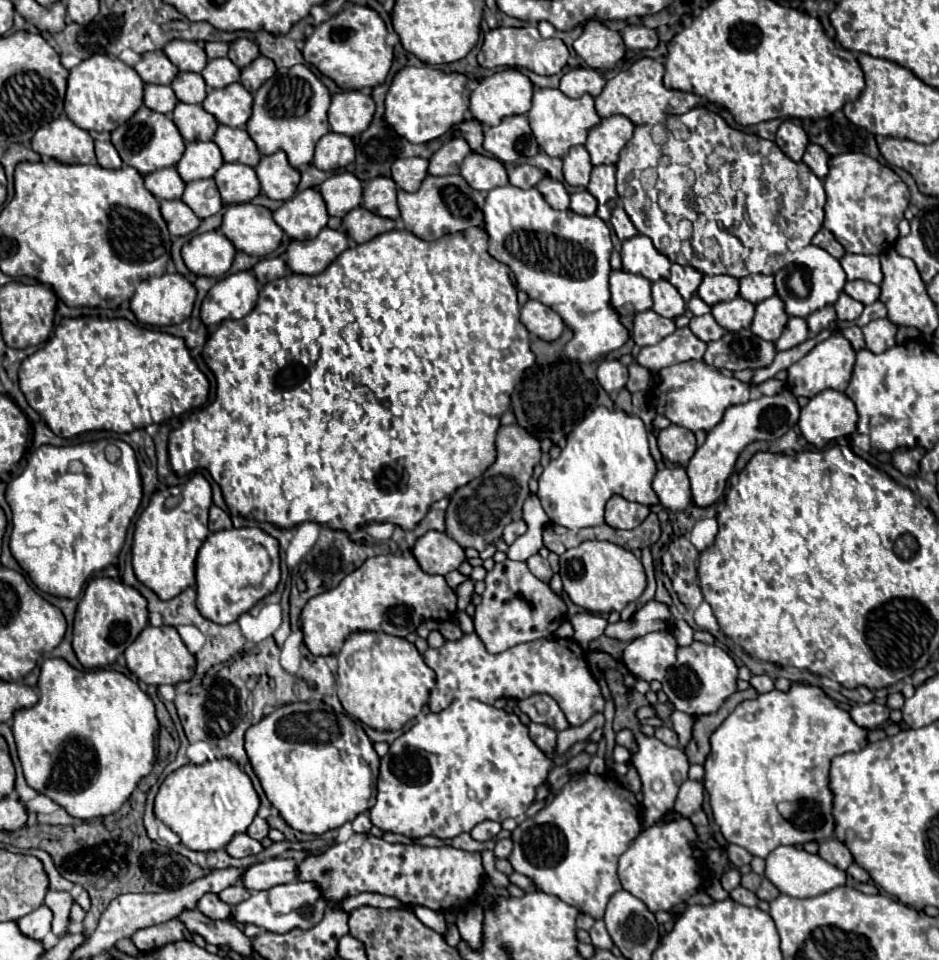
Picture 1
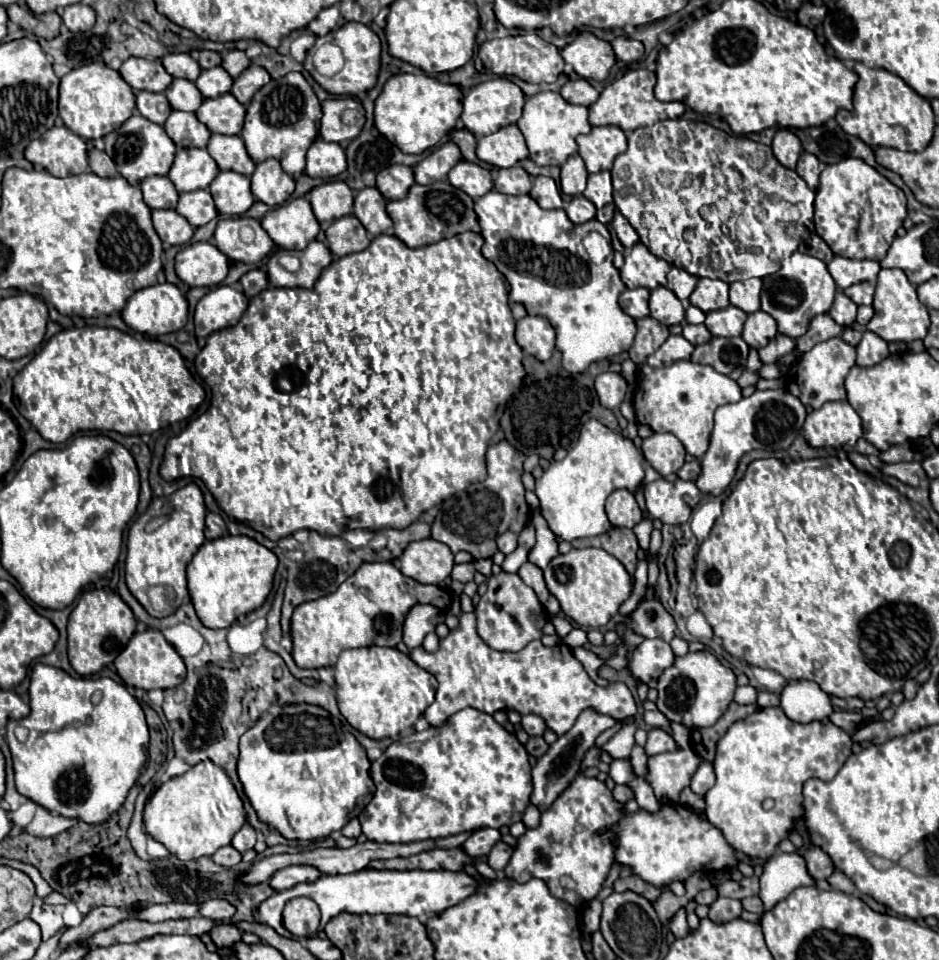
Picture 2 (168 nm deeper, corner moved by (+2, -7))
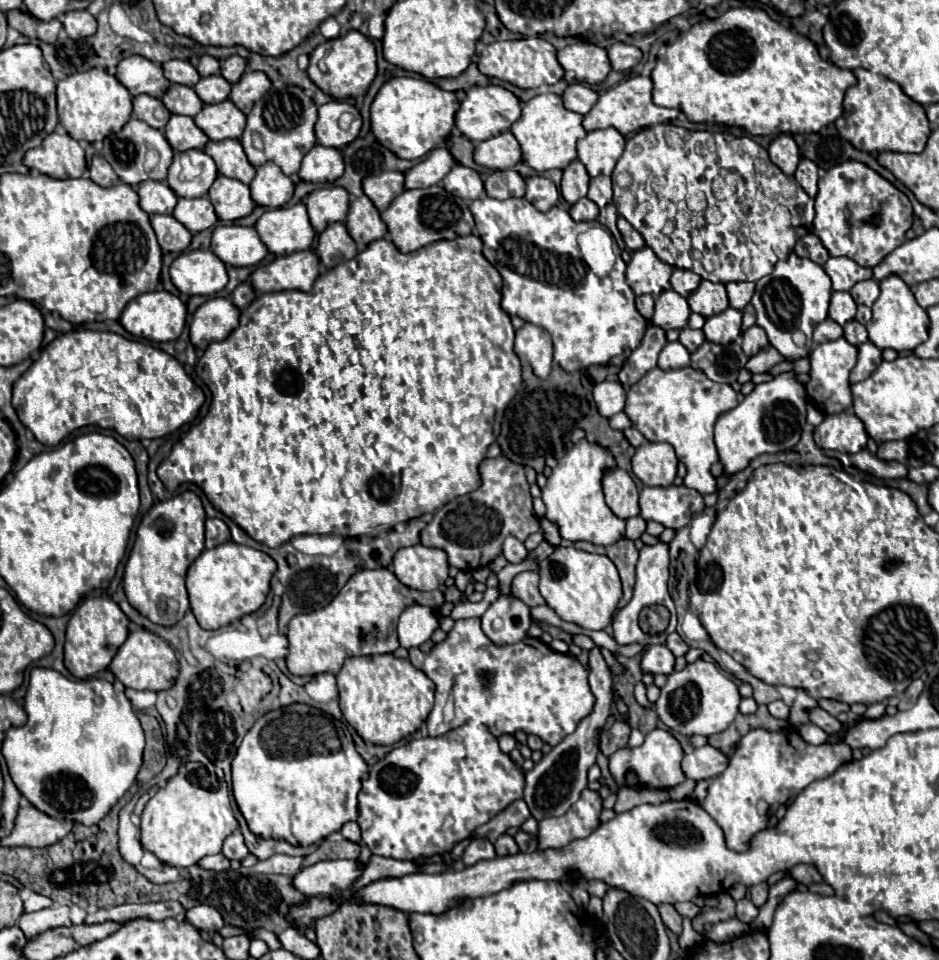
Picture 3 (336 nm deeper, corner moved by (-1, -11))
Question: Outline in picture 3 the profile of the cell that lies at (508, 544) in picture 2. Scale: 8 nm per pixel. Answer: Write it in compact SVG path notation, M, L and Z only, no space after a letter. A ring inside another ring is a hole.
M508 536L506 540L504 540L504 558L508 560L508 562L512 562L512 564L516 564L516 562L522 562L524 558L526 558L526 554L528 554L528 550L524 548L524 544L520 542L520 540L516 540L514 536Z

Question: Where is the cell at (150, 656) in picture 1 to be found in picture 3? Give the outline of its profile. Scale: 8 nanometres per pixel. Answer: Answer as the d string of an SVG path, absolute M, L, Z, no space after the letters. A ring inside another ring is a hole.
M132 630L126 638L126 642L118 648L112 664L112 674L126 686L134 690L166 690L174 684L178 678L178 660L174 648L164 642L160 636L156 636L150 630Z

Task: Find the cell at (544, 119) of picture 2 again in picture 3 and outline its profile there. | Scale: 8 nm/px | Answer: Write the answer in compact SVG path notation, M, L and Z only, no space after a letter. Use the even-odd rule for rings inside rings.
M538 94L522 106L520 118L512 124L510 132L522 148L522 160L536 172L552 168L564 170L576 158L576 140L586 136L582 116L564 108L562 98L556 94Z

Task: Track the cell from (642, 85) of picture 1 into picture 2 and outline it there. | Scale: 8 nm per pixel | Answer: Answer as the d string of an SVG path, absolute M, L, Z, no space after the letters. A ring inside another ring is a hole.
M629 70L625 76L607 84L595 104L589 106L589 122L591 126L619 126L625 132L631 132L641 126L651 126L659 120L673 120L685 112L683 102L659 102L653 94L655 88L655 72L649 70Z

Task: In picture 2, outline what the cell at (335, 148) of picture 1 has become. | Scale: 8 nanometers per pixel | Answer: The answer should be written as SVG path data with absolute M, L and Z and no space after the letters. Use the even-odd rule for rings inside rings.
M315 140L307 152L305 172L311 178L335 178L347 168L345 150L339 144L327 144L325 140Z

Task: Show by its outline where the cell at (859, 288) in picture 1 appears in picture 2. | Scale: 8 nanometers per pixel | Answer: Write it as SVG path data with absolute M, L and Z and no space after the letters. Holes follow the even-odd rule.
M861 282L861 284L853 284L853 286L845 288L843 294L845 294L847 298L851 298L855 304L871 306L871 302L873 302L873 294L875 294L875 286L869 284L869 282Z

